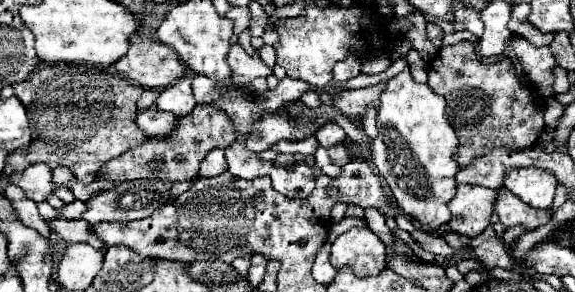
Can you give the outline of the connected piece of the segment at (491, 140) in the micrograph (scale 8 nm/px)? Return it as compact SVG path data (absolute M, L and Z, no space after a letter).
M461 41L457 45L445 45L437 53L437 57L429 65L429 87L437 93L443 95L447 101L447 121L455 129L459 137L459 151L455 155L455 161L463 167L469 165L473 159L483 157L485 153L505 147L505 149L529 149L531 145L537 143L541 129L545 127L543 123L543 99L535 95L535 91L527 85L521 85L521 79L515 73L515 67L507 61L497 61L497 63L485 63L479 61L475 55L475 49L469 41Z

